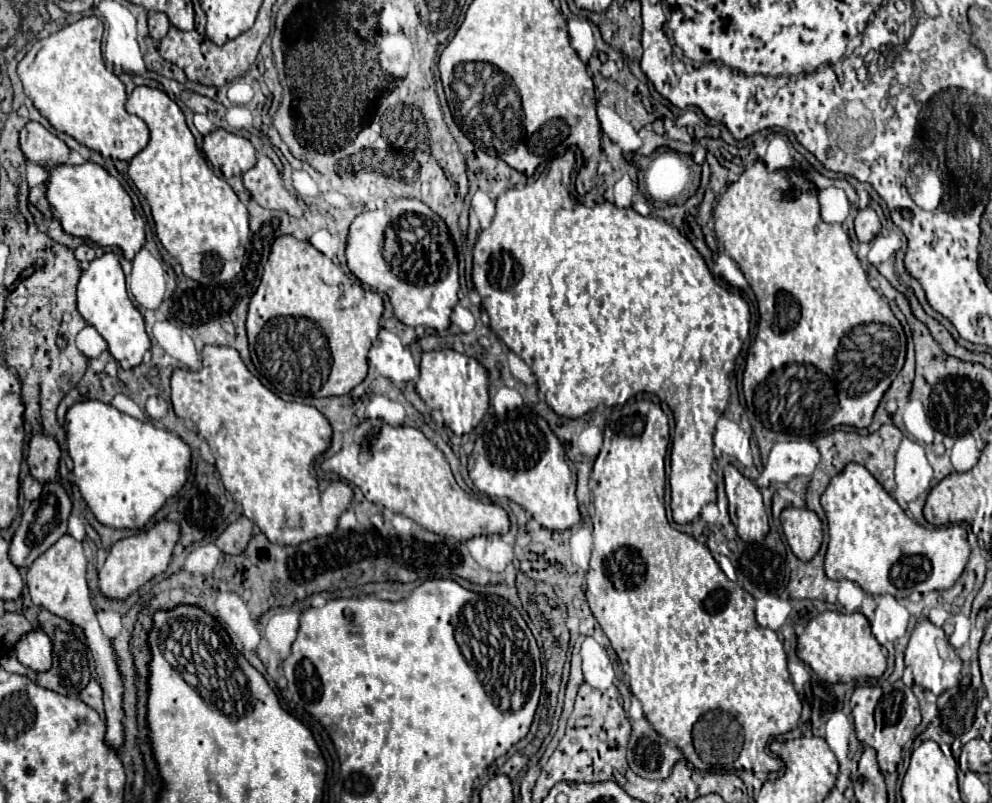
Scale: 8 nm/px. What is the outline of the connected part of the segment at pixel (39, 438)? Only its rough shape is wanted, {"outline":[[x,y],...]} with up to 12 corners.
{"outline":[[38,427],[26,459],[32,477],[54,481],[58,443]]}

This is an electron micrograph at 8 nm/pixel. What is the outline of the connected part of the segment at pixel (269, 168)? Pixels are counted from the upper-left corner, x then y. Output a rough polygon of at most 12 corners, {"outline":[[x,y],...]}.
{"outline":[[266,155],[244,173],[258,205],[302,217],[298,199],[284,189]]}

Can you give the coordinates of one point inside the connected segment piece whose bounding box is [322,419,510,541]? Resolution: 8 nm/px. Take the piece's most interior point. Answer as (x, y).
(399, 468)

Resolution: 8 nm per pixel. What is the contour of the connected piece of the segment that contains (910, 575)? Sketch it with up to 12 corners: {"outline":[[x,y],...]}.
{"outline":[[860,463],[826,487],[824,571],[868,595],[950,589],[959,524],[912,521]]}

